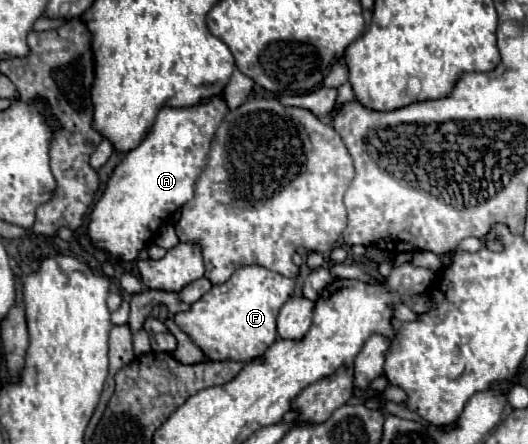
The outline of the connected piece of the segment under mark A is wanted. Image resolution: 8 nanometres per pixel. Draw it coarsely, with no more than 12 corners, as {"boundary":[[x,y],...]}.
{"boundary":[[223,96],[163,108],[87,236],[133,262],[193,198]]}

